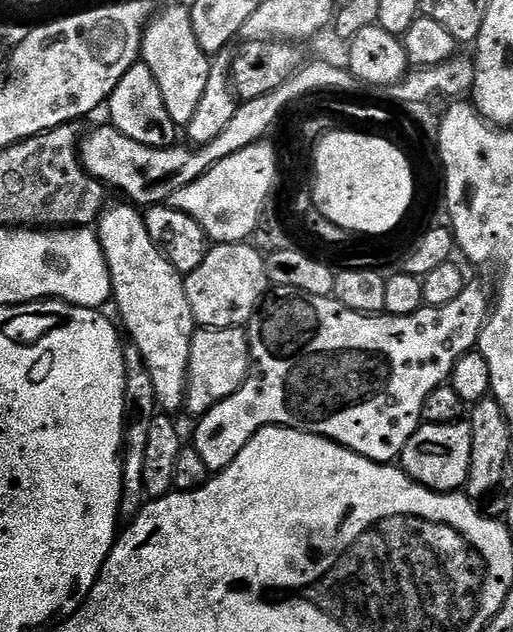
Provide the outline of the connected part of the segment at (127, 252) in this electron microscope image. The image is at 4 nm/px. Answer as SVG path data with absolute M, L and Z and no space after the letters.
M123 204L123 205L124 206L109 205L107 209L105 209L104 213L100 215L98 221L95 223L95 226L94 226L96 235L98 236L98 240L100 241L100 244L102 246L102 252L104 253L104 256L106 258L106 264L108 265L108 271L110 272L110 280L112 281L112 298L114 299L114 303L116 302L117 312L120 313L121 319L119 318L119 321L122 323L122 326L123 326L122 321L124 321L125 327L123 326L123 329L126 331L126 334L127 334L126 329L128 329L128 334L130 337L132 337L132 338L129 338L131 345L134 345L138 348L138 352L140 353L140 355L142 356L142 360L146 364L146 372L150 372L150 380L154 380L154 392L156 393L157 407L159 407L159 409L164 412L173 412L172 410L176 410L176 409L179 411L181 407L183 407L184 405L184 393L186 392L186 384L188 383L188 364L190 360L190 344L192 343L192 337L194 337L194 335L196 334L198 327L197 327L196 321L194 320L194 316L190 312L190 304L186 301L186 292L184 291L183 277L181 276L181 274L179 274L178 271L176 271L175 268L173 268L172 265L169 264L169 262L166 260L166 256L162 256L162 252L158 252L158 248L154 248L154 240L150 240L150 232L146 232L146 224L144 223L143 213L141 213L141 211L137 209L135 205L132 205L132 204Z

